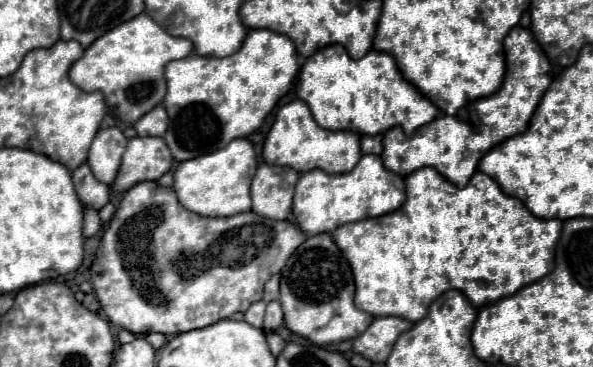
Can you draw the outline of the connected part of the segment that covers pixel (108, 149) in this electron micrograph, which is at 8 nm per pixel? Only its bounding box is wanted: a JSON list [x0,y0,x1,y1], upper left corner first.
[87,127,127,183]

